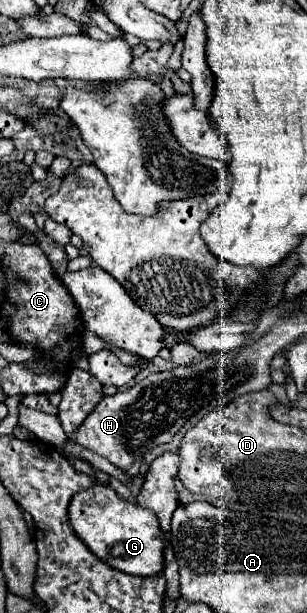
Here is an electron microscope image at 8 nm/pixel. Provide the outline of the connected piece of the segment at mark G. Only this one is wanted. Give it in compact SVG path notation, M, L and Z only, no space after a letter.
M95 483L91 489L81 491L71 499L69 519L83 543L87 543L87 547L109 567L141 577L163 573L165 535L161 531L157 515L151 509L129 503L107 485Z

